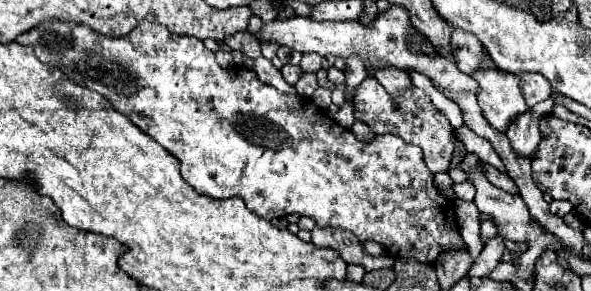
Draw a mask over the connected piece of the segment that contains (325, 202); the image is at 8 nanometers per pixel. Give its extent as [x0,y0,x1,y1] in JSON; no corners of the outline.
[18,21,464,265]

